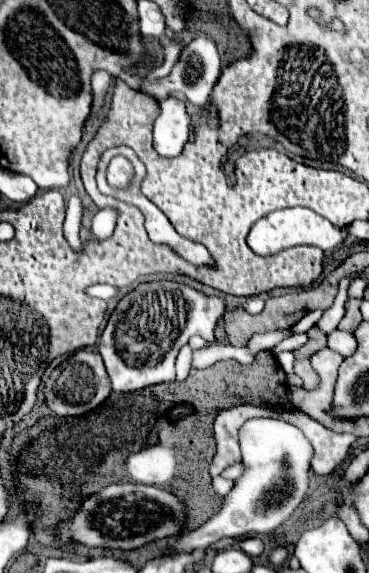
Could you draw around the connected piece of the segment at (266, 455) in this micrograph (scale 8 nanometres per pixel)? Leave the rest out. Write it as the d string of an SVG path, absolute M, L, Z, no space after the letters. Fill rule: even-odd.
M250 419L240 429L240 451L242 451L244 473L234 481L234 487L224 497L222 509L214 513L202 527L184 535L176 543L176 547L166 551L164 555L176 555L192 549L210 547L222 537L274 533L304 501L308 491L308 473L314 449L300 429L282 419ZM272 489L278 491L288 489L286 499L280 501L278 505L272 505L268 501Z

